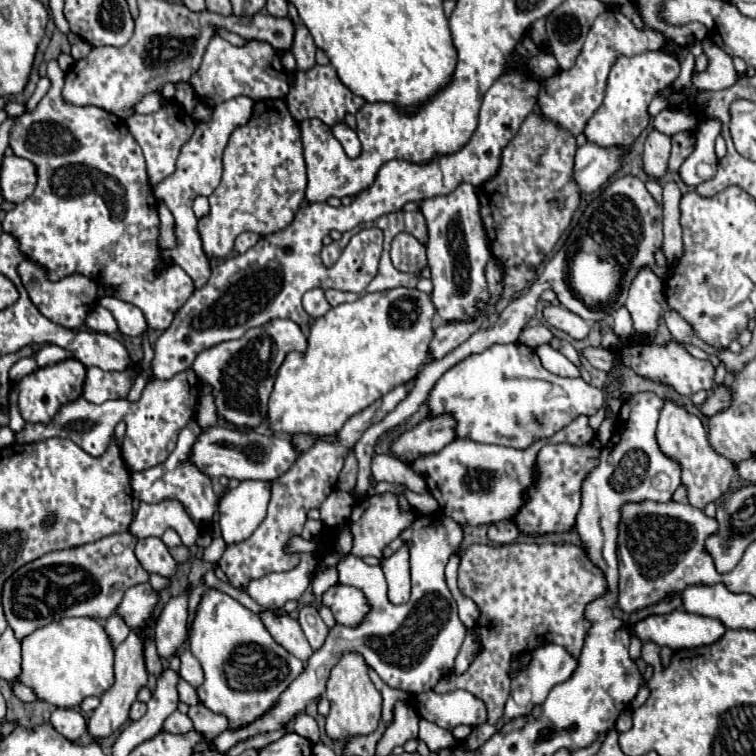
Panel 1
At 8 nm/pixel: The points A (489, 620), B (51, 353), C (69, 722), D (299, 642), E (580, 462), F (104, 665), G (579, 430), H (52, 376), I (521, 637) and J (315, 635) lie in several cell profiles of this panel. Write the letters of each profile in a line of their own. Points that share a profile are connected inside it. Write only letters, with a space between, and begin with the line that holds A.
A I
B
C
D
E
F
G
H
J

